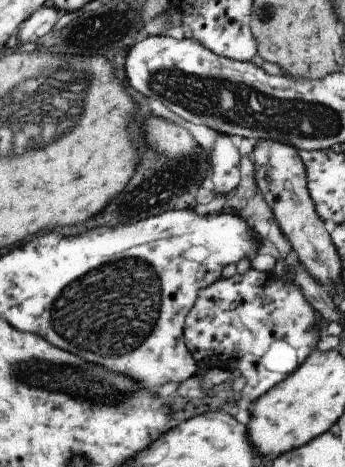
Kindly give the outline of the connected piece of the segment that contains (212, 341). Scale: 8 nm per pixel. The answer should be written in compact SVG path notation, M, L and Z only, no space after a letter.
M251 268L244 274L236 273L230 278L221 276L215 283L201 288L194 306L186 316L183 335L189 353L200 370L216 366L240 370L241 376L246 378L246 386L241 390L242 399L236 403L242 410L249 410L259 396L290 376L310 356L312 350L317 348L320 338L317 326L320 319L320 314L293 282L293 275L289 270L281 280L273 272L260 272Z

